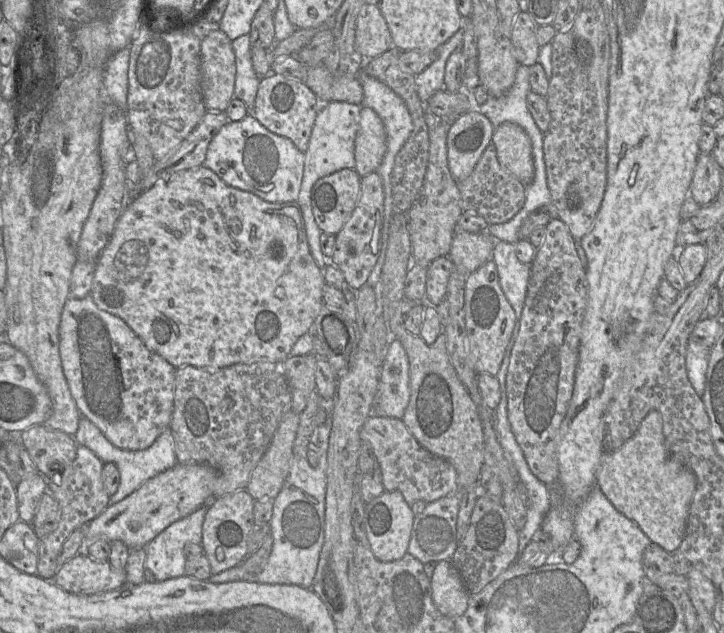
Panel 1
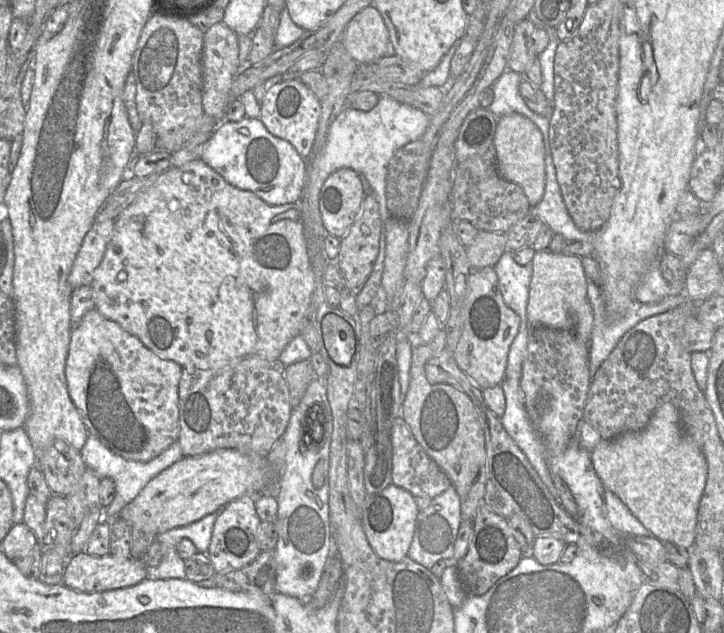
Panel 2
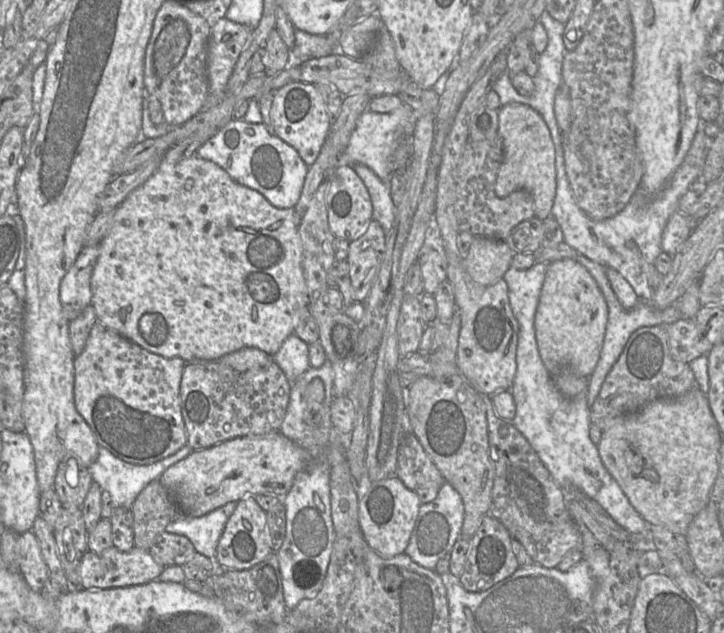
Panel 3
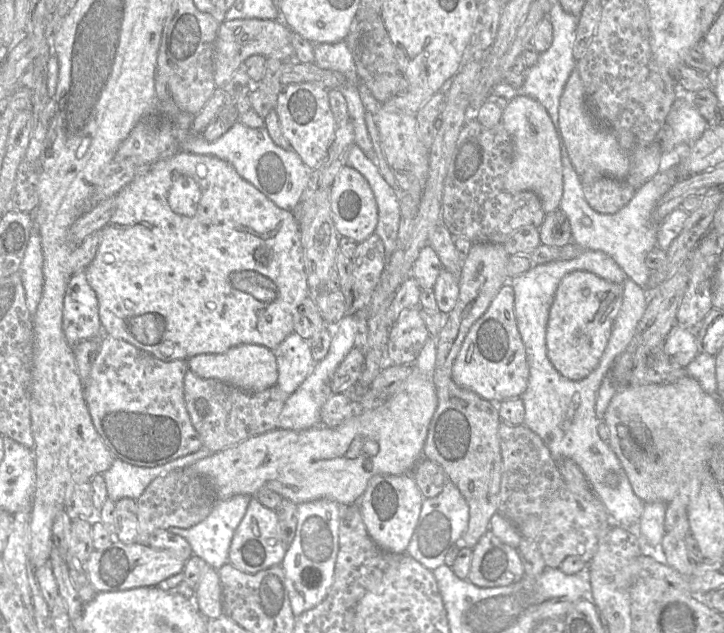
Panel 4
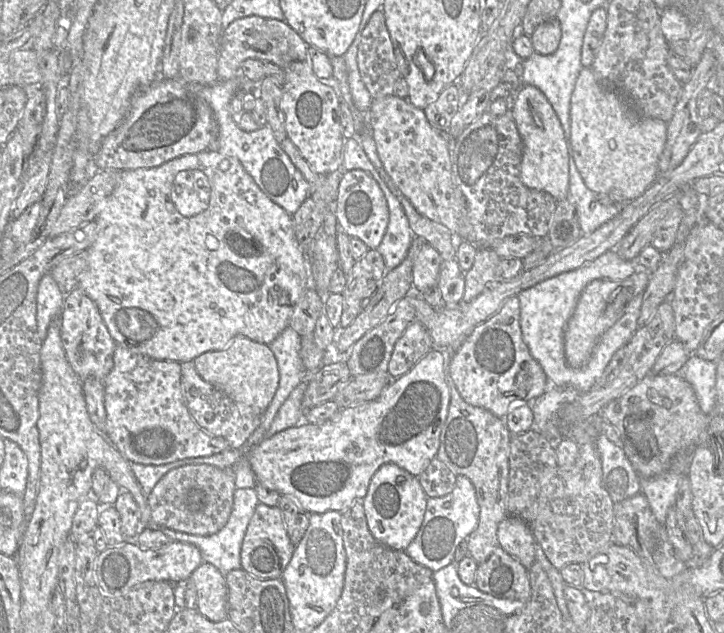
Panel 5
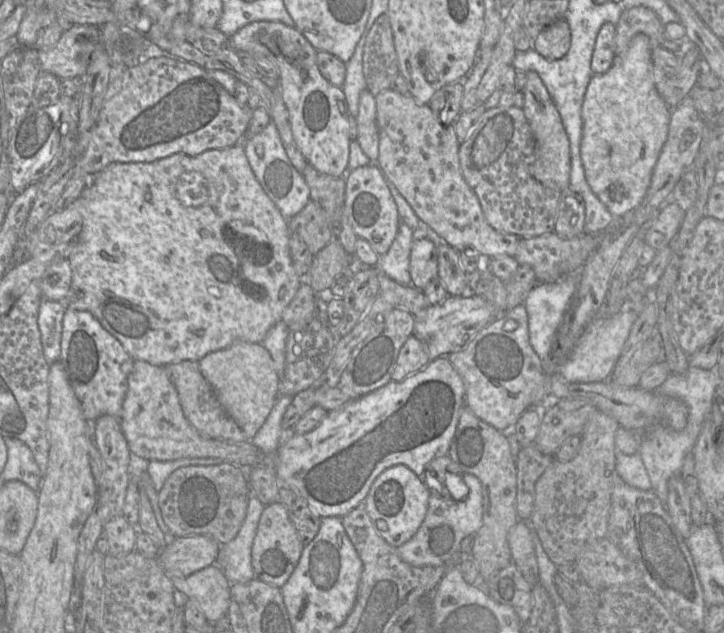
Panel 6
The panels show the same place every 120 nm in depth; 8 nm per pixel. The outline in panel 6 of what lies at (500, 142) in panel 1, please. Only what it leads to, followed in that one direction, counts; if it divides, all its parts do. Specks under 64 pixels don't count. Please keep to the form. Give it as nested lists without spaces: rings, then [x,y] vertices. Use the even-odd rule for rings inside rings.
[[[526,71],[523,111],[535,138],[535,157],[530,167],[532,176],[544,186],[564,192],[570,187],[570,143],[560,114],[542,79],[536,71]]]

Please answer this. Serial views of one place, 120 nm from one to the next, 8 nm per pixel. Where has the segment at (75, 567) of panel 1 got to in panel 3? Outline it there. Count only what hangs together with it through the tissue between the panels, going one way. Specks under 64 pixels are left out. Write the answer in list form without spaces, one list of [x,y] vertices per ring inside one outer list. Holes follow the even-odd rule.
[[[113,545],[101,553],[87,550],[80,561],[80,587],[82,589],[106,589],[140,585],[158,579],[164,568],[158,564],[150,552],[133,547],[128,552],[122,552]]]

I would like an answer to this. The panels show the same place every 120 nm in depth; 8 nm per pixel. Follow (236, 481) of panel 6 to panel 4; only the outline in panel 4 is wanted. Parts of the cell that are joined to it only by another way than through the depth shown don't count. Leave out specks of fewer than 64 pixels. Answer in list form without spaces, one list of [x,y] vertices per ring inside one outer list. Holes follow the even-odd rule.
[[[188,467],[155,478],[136,500],[136,542],[147,544],[150,535],[157,529],[167,530],[170,526],[186,529],[200,523],[210,514],[217,501],[208,480]]]

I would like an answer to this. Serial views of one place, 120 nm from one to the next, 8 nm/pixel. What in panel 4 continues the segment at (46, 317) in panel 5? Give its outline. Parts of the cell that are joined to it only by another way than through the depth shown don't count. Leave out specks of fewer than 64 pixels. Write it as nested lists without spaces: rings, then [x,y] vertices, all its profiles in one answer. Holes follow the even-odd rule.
[[[33,218],[30,236],[19,273],[25,289],[26,303],[33,317],[42,297],[44,283],[41,238],[38,229],[34,227]]]

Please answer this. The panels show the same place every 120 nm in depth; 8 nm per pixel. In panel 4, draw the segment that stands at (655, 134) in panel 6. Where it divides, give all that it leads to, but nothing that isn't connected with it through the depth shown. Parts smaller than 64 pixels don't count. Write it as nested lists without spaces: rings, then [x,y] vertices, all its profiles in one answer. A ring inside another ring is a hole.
[[[576,69],[572,71],[564,86],[560,98],[558,121],[569,158],[582,184],[592,183],[601,177],[610,177],[625,181],[637,190],[659,172],[662,156],[659,141],[655,140],[642,148],[625,150],[614,131],[603,126],[591,115],[583,82]]]

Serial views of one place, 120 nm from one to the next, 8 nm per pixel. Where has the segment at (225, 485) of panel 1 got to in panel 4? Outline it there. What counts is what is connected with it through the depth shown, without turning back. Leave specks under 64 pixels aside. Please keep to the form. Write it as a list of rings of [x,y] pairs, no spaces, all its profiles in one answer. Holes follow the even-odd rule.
[[[190,369],[184,375],[183,387],[185,405],[191,423],[200,436],[202,447],[213,453],[233,447],[250,437],[278,429],[277,422],[280,413],[290,396],[282,391],[277,384],[258,393],[248,393],[217,379],[200,378]]]

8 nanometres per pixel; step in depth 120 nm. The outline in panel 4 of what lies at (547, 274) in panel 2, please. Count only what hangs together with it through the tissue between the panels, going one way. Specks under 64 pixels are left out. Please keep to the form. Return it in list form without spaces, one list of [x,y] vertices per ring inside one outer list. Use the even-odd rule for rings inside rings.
[[[576,270],[562,278],[549,311],[546,346],[549,360],[563,377],[582,380],[597,367],[622,300],[622,285],[608,282],[594,273]]]

